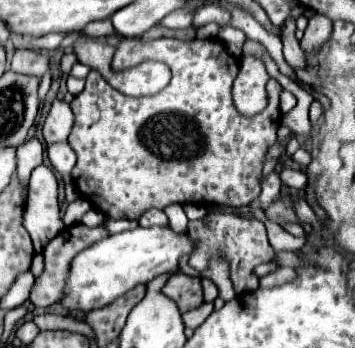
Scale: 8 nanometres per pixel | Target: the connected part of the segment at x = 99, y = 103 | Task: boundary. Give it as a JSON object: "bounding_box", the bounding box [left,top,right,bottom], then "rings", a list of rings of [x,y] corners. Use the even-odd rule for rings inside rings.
{"bounding_box":[70,37,282,219],"rings":[[[162,37],[156,41],[148,41],[148,43],[140,43],[136,39],[122,39],[122,43],[116,49],[128,49],[128,59],[132,61],[132,65],[138,65],[140,61],[162,61],[170,67],[172,71],[172,81],[162,89],[162,93],[152,95],[152,97],[126,97],[120,95],[120,91],[116,91],[114,87],[110,87],[104,77],[100,77],[100,73],[90,71],[88,79],[86,79],[86,87],[80,95],[74,97],[74,101],[70,103],[72,111],[74,111],[74,127],[70,131],[70,145],[78,155],[78,161],[72,169],[72,177],[74,177],[74,185],[80,197],[92,199],[92,205],[104,213],[110,219],[140,219],[140,215],[144,211],[148,211],[150,207],[156,209],[164,209],[172,203],[180,203],[184,205],[188,203],[198,203],[198,205],[208,205],[208,203],[224,203],[224,205],[234,205],[234,207],[246,207],[250,205],[258,195],[260,195],[260,173],[262,173],[262,165],[264,165],[264,157],[268,153],[268,149],[274,145],[276,141],[276,129],[280,127],[280,93],[282,93],[282,85],[276,79],[270,79],[270,103],[264,109],[264,113],[258,113],[256,117],[240,117],[232,105],[232,81],[236,79],[236,71],[238,71],[238,59],[228,55],[222,47],[222,43],[218,39],[204,39],[204,41],[180,41],[176,37]]]}

